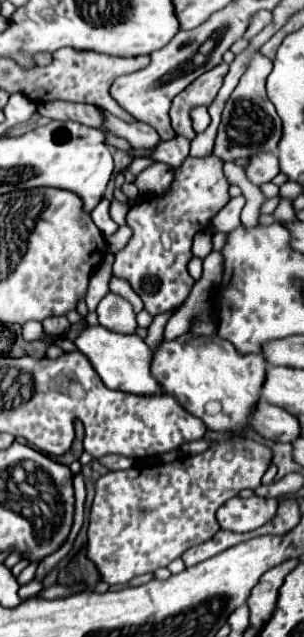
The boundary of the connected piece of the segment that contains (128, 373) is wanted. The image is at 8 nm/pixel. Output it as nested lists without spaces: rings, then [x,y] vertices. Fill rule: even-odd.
[[[86,326],[86,330],[76,338],[74,344],[92,362],[94,370],[108,388],[138,396],[154,396],[164,392],[162,386],[158,386],[158,382],[154,382],[152,378],[152,348],[140,336],[110,332],[104,326]],[[134,342],[138,344],[134,346]]]

